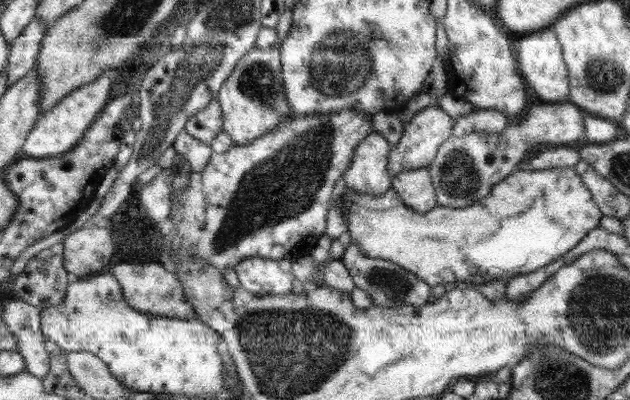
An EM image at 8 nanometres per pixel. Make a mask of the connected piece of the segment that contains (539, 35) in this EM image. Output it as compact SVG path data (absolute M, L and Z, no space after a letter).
M551 29L535 31L519 41L515 47L517 52L517 67L525 79L529 90L537 93L539 99L544 103L565 102L569 95L569 78L567 75L567 64L563 57L561 42L557 34Z

